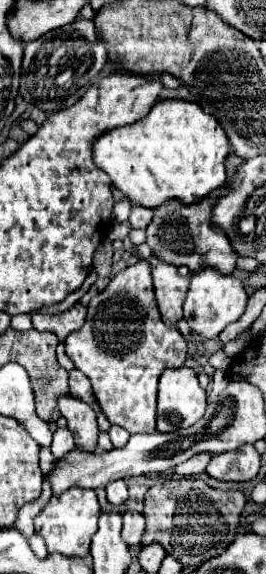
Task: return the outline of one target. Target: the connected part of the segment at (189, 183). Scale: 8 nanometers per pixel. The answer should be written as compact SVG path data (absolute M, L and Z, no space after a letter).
M157 100L143 120L103 132L95 142L93 160L133 204L155 208L169 198L193 204L223 186L227 180L225 158L229 150L225 130L199 104Z

